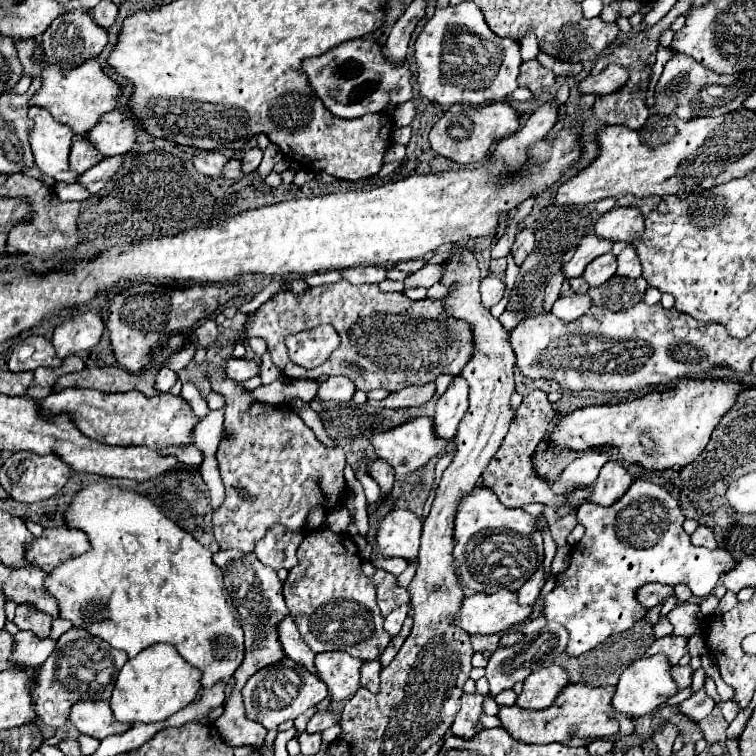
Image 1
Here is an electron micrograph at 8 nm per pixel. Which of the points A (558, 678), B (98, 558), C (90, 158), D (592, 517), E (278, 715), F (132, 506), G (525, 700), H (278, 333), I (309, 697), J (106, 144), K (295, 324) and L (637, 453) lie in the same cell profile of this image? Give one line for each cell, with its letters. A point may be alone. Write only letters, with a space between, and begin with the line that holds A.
A G
B F
C
D
E I
H K
J
L

